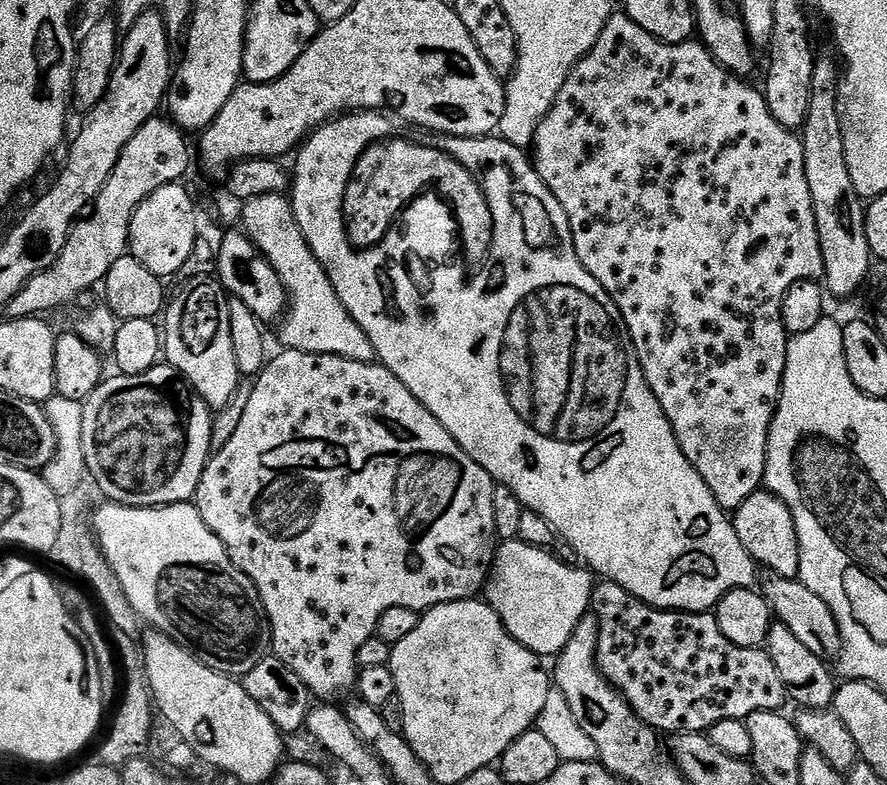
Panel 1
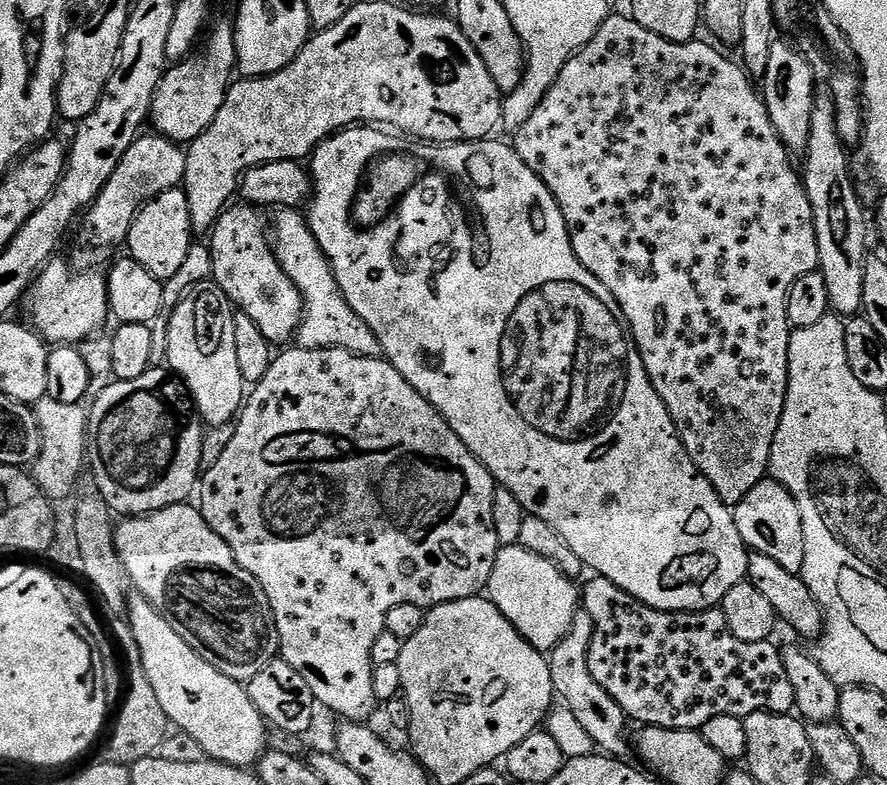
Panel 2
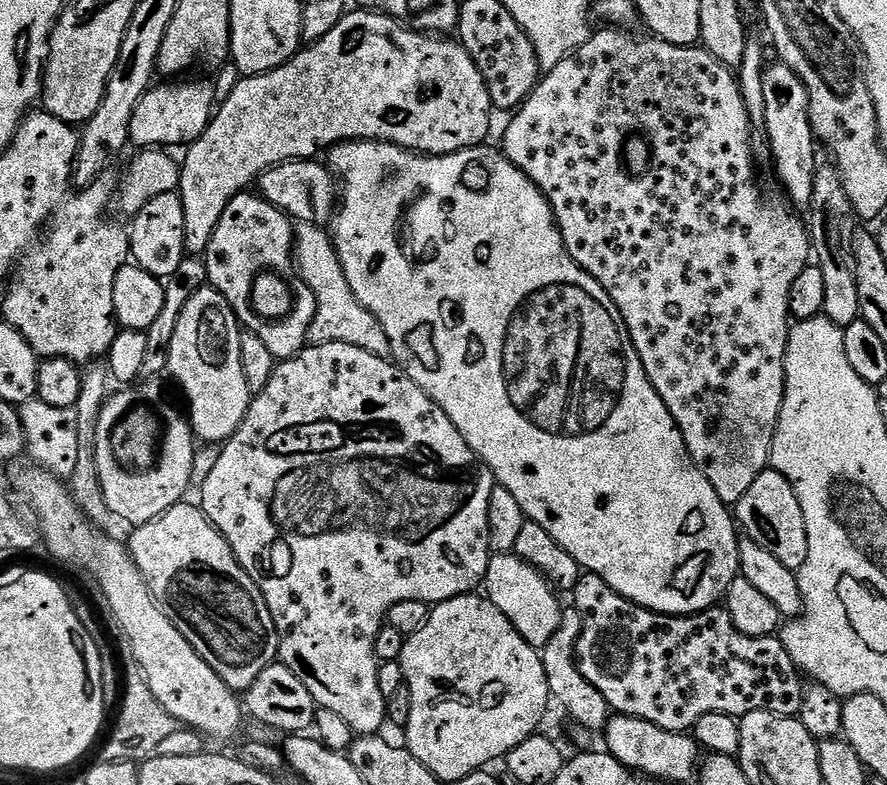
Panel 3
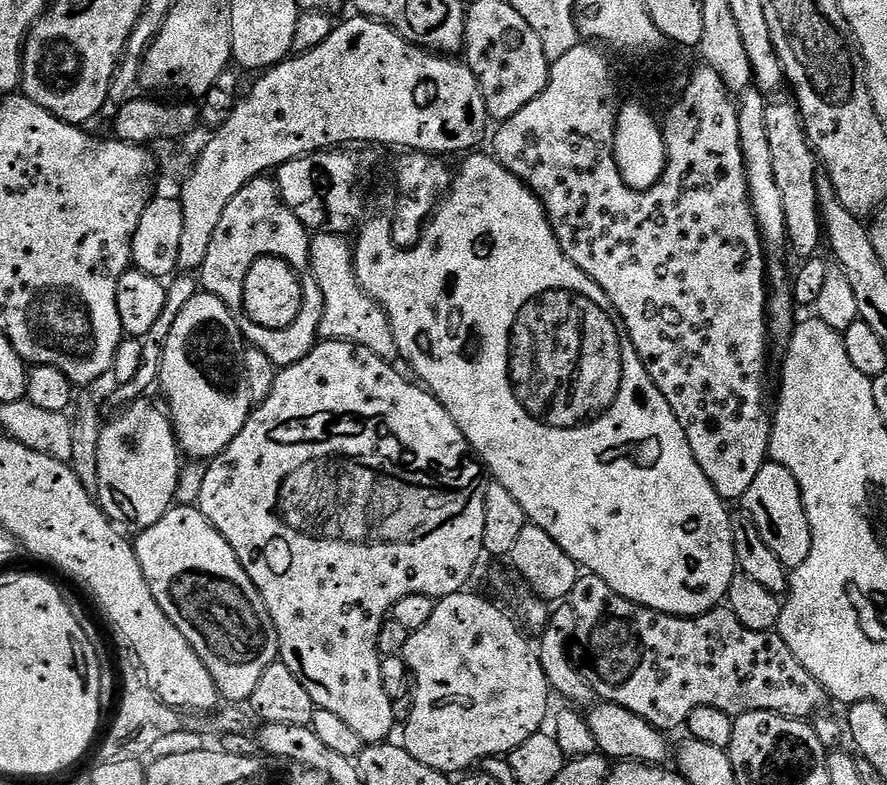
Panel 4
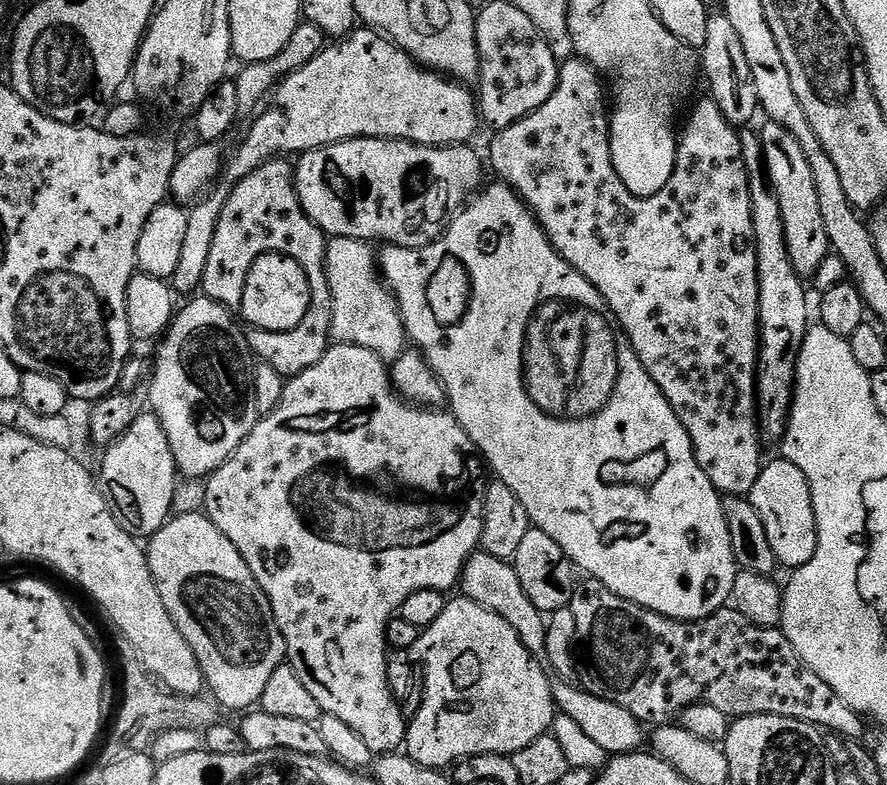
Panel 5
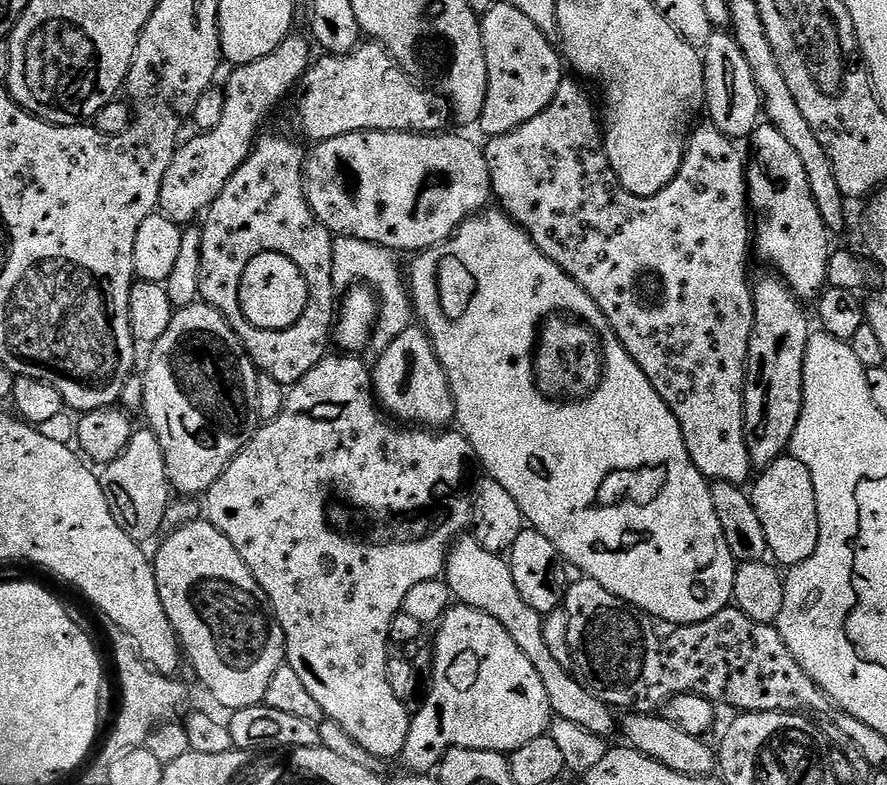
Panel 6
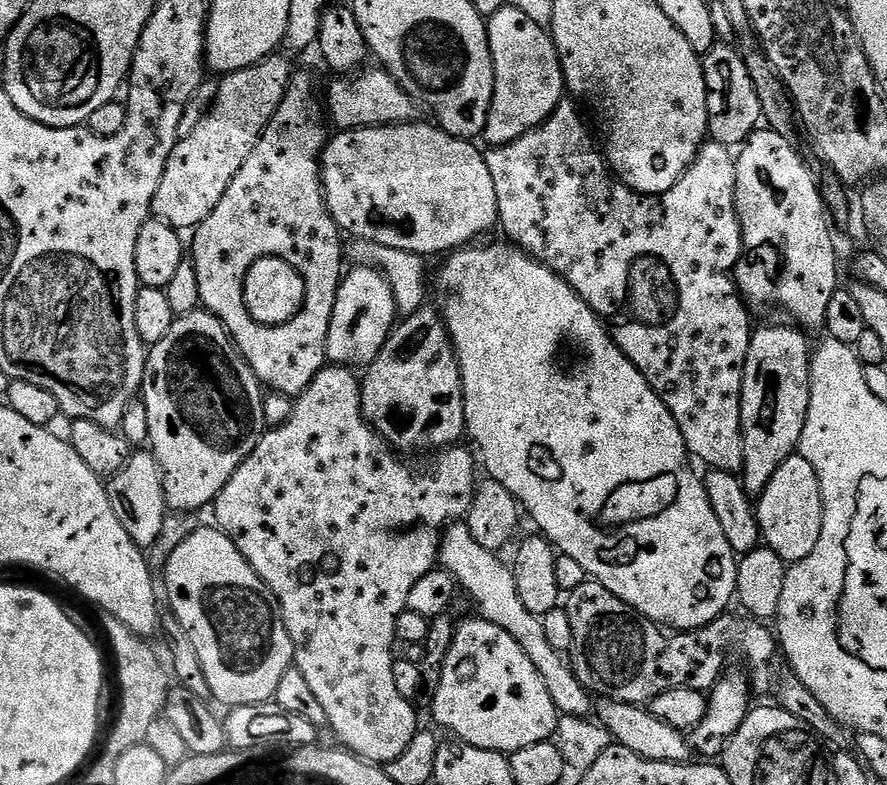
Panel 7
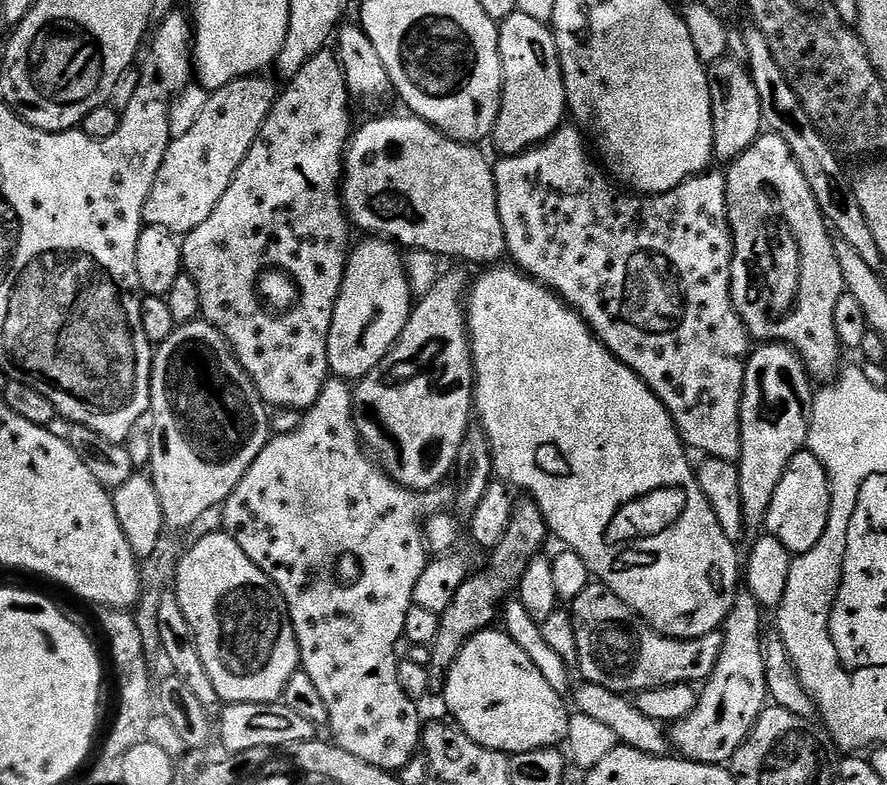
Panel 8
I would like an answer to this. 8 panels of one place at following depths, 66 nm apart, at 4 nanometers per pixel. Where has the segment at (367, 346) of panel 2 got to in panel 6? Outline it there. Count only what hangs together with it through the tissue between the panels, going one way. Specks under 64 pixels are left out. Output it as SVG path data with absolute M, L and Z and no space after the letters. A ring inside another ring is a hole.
M336 236L332 241L334 254L334 270L332 281L337 293L347 293L348 289L360 285L373 289L378 297L380 314L374 329L371 347L377 353L385 352L394 338L402 334L414 324L414 305L406 272L400 269L401 257L391 248L383 248L381 244L366 242L353 236Z

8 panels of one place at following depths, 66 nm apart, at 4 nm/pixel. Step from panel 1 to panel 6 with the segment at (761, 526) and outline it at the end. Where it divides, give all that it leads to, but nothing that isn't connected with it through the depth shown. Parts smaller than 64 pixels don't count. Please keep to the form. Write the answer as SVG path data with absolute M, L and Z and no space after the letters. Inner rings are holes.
M785 454L759 475L755 477L756 485L755 480L751 485L750 495L766 534L771 559L780 566L806 562L818 546L818 498L814 498L814 478L810 478L810 470L806 470L798 458Z

